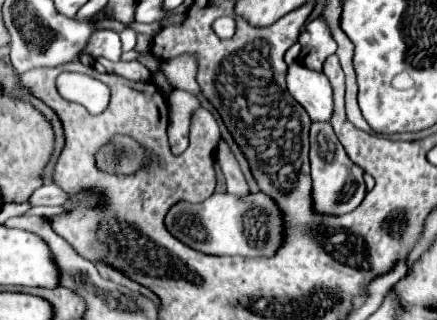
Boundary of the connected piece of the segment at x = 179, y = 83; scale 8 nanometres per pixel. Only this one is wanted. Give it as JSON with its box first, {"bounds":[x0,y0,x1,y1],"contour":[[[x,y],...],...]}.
{"bounds":[161,54,199,94],"contour":[[[183,54],[173,60],[161,62],[165,78],[173,82],[175,89],[198,94],[199,85],[196,81],[197,59],[194,54]]]}

